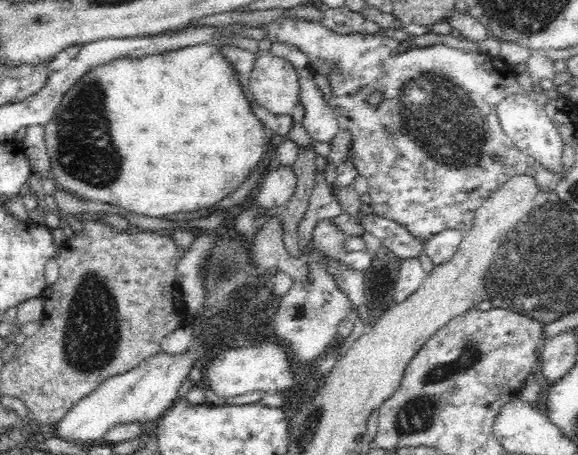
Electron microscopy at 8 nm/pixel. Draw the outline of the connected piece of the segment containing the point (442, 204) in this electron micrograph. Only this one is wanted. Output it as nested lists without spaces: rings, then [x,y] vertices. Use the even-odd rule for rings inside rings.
[[[280,19],[273,23],[263,25],[262,28],[266,30],[266,37],[272,43],[286,43],[287,45],[294,45],[299,51],[302,51],[308,57],[308,66],[315,72],[327,77],[330,85],[333,87],[331,96],[327,99],[327,103],[333,108],[336,120],[338,121],[340,129],[348,129],[351,133],[351,147],[349,148],[349,159],[355,165],[355,169],[359,175],[363,175],[368,183],[368,193],[371,198],[370,211],[376,216],[384,219],[391,219],[397,224],[407,228],[411,236],[419,238],[421,242],[427,243],[428,240],[437,233],[447,229],[457,229],[463,233],[468,232],[473,228],[475,220],[475,212],[477,207],[483,203],[485,197],[489,197],[493,191],[501,187],[503,183],[507,183],[511,177],[515,175],[532,175],[536,179],[536,184],[541,191],[552,191],[555,186],[562,180],[562,173],[554,173],[542,167],[541,164],[523,153],[510,139],[510,137],[502,130],[500,121],[496,112],[497,104],[504,100],[508,95],[521,93],[521,85],[517,82],[517,73],[513,66],[507,63],[503,58],[498,56],[491,56],[482,52],[467,52],[452,48],[444,44],[435,44],[424,47],[410,47],[407,43],[400,42],[394,38],[383,36],[383,34],[367,34],[367,33],[347,33],[341,35],[327,29],[319,22],[305,21],[305,19]],[[378,91],[382,95],[382,100],[378,103],[376,108],[373,108],[367,97],[371,93]]]

